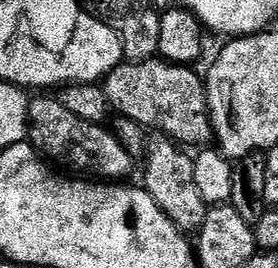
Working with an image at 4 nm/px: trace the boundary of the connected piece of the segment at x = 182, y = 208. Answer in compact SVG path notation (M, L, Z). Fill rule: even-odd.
M157 133L148 140L147 150L143 155L144 159L144 191L153 198L155 205L159 205L159 209L163 209L163 213L167 213L169 220L181 232L200 232L203 221L209 212L209 207L203 201L199 189L195 189L193 155L188 150L182 149L178 144L174 143L169 136Z

